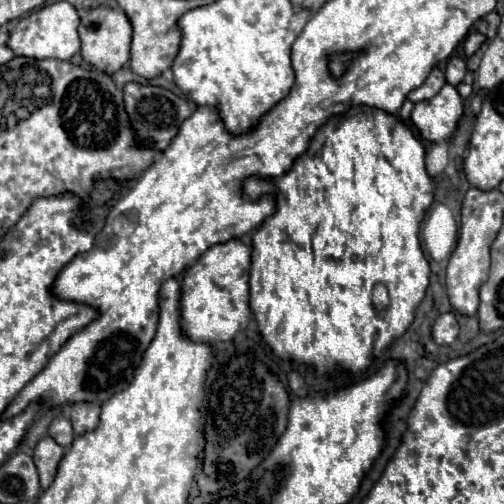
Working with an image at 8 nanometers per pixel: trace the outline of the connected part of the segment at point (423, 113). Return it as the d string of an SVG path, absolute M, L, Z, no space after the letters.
M446 83L432 99L416 103L412 121L420 135L430 141L446 141L462 115L462 97L456 87Z

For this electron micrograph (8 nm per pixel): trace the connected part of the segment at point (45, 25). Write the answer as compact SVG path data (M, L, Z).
M56 1L20 19L18 25L10 31L6 45L14 51L16 57L32 57L32 59L54 57L54 59L70 61L80 51L78 25L80 25L80 17L76 9L68 1Z

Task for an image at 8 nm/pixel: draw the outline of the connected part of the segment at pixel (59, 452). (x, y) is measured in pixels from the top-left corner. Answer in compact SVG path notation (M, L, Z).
M44 437L38 441L36 449L34 449L34 463L38 467L40 473L40 485L42 489L48 489L52 479L56 477L58 471L58 463L64 457L64 449L52 439L52 437Z

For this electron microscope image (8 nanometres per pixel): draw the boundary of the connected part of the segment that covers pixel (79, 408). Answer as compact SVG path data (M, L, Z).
M76 403L70 407L70 421L76 435L84 435L98 427L100 407L96 403Z

